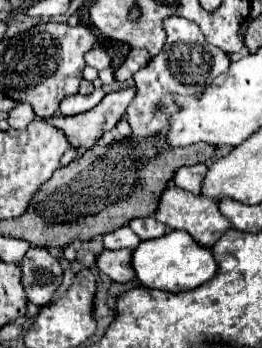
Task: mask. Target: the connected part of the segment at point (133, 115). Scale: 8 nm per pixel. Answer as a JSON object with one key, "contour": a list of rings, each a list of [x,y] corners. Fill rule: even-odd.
{"contour":[[[170,16],[164,22],[166,44],[158,56],[154,56],[146,68],[134,74],[136,82],[136,98],[126,110],[126,118],[132,126],[134,136],[144,138],[158,134],[164,126],[168,126],[170,116],[180,110],[174,96],[202,96],[202,88],[206,88],[218,74],[226,74],[230,68],[230,58],[220,48],[214,48],[204,36],[198,24]]]}

